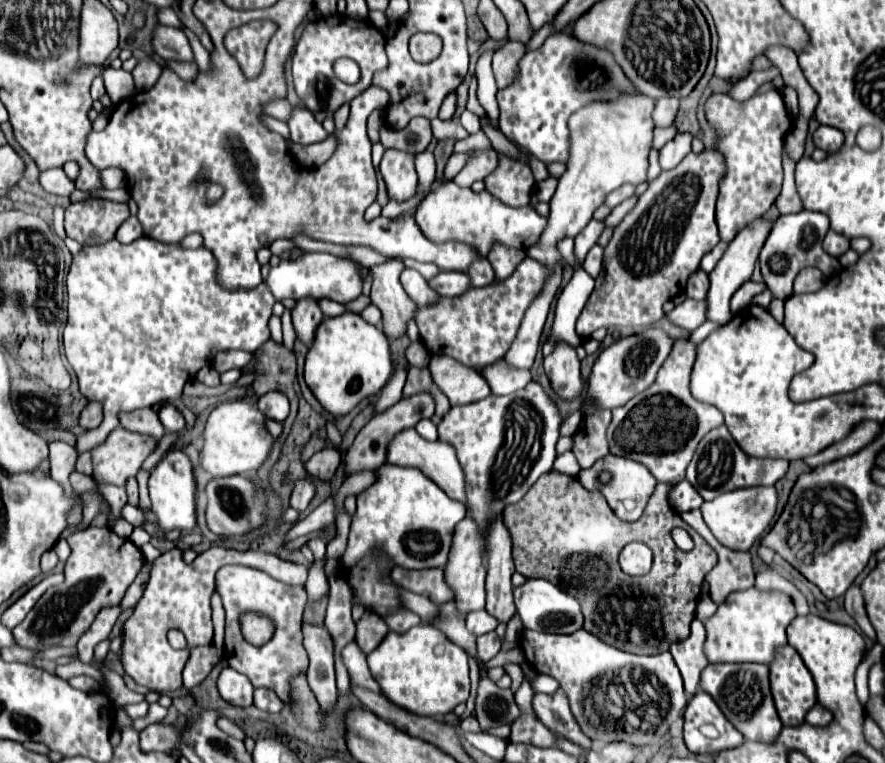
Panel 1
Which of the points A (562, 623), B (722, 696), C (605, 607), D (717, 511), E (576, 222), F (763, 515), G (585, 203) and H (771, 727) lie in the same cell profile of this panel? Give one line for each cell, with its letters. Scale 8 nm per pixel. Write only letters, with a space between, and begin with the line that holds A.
A
B H
C
D F
E G

